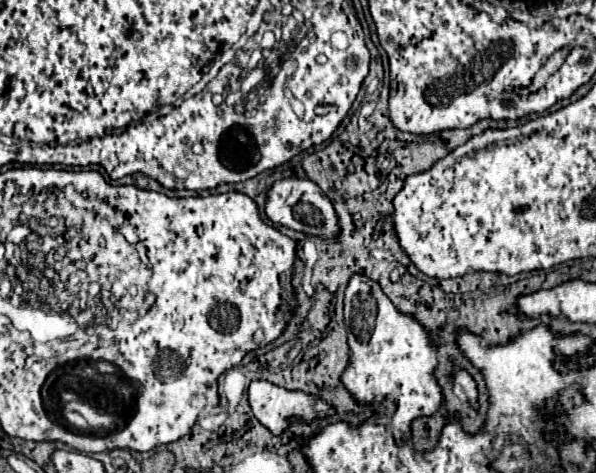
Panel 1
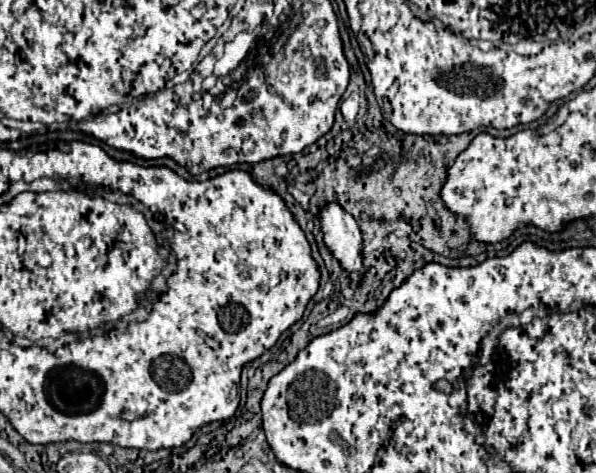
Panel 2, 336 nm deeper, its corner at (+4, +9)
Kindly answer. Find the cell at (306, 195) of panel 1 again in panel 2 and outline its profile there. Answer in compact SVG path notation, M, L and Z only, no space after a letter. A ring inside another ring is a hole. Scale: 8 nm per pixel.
M328 202L320 206L318 220L324 244L330 250L330 254L340 262L344 274L350 280L362 284L360 276L366 274L366 264L362 258L364 244L362 244L362 232L354 216L348 214L340 204Z

